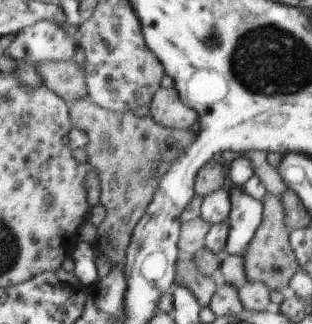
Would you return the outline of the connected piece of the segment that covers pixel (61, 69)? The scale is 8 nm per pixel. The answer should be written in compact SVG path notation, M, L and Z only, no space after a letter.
M72 59L60 62L37 63L38 74L42 74L42 84L53 90L69 105L82 98L88 98L86 72L83 65Z

